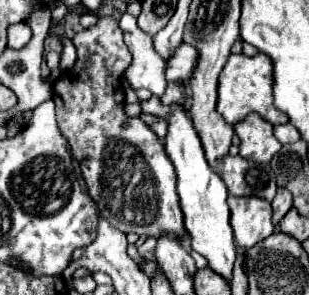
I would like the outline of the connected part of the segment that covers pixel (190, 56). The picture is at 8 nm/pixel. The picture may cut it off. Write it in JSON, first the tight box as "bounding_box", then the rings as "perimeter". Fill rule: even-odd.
{"bounding_box":[165,42,197,94],"perimeter":[[[183,42],[179,48],[177,48],[177,54],[173,54],[173,58],[169,58],[167,62],[167,70],[165,70],[165,78],[167,82],[179,82],[185,92],[189,94],[189,86],[187,86],[187,80],[191,78],[195,66],[197,66],[197,48]]]}

